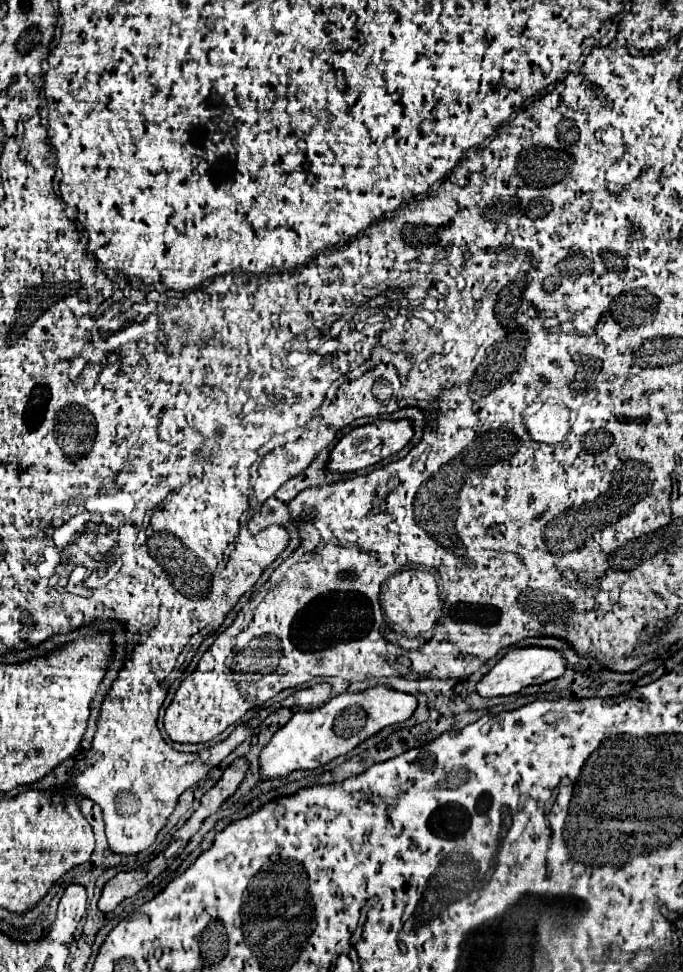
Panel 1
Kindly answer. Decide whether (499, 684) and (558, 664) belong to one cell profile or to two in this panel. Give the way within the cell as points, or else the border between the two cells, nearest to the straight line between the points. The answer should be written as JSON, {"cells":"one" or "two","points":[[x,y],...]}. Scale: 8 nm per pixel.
{"cells":"one","points":[[502,685],[541,662]]}

